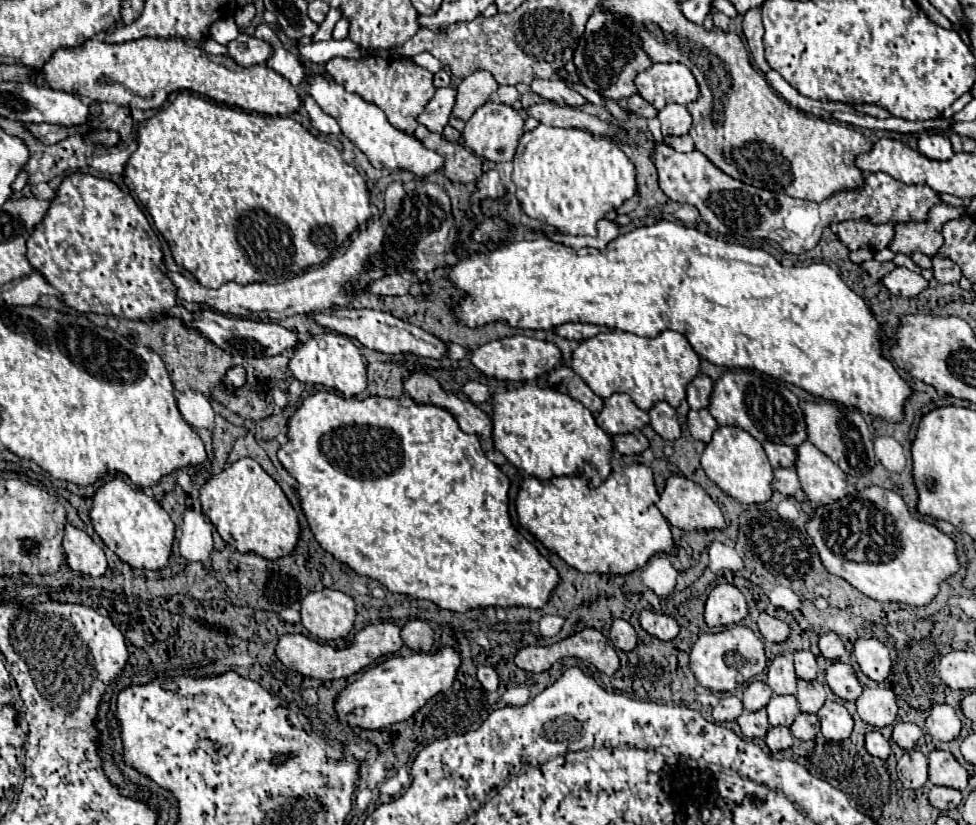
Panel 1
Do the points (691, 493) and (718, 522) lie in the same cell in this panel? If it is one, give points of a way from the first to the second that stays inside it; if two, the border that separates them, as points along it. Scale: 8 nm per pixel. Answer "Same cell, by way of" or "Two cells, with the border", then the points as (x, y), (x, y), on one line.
Same cell, by way of (701, 510)

